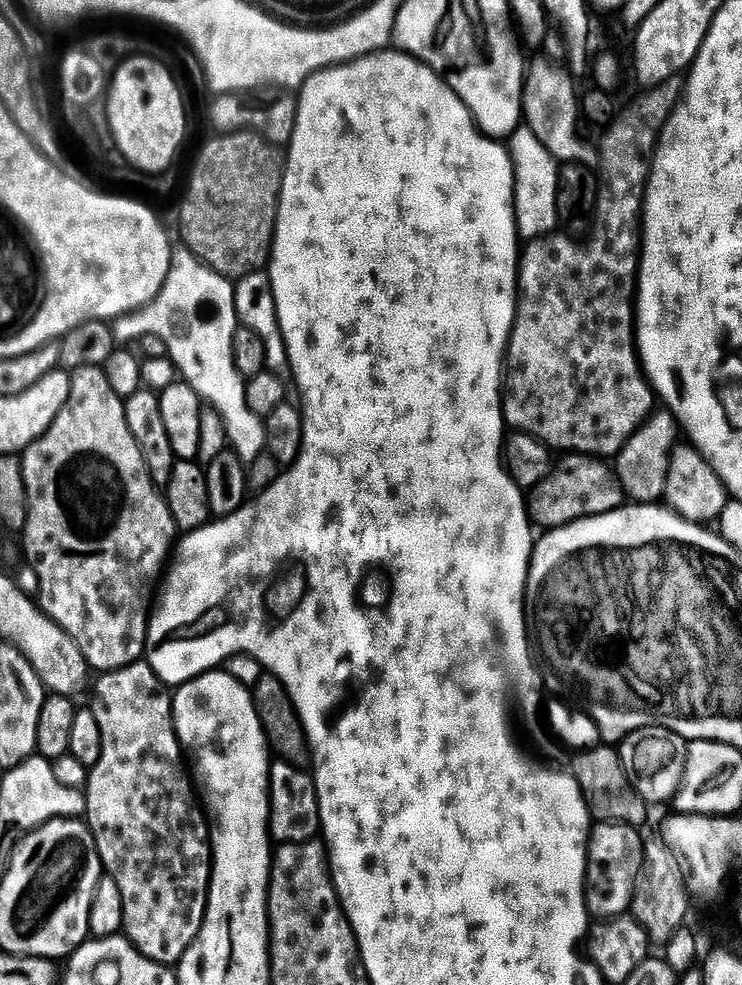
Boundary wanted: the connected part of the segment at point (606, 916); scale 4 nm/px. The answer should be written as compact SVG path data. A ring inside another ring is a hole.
M597 823L589 831L588 865L584 871L584 904L589 917L597 921L614 920L631 909L636 883L644 869L644 841L641 829L625 824Z

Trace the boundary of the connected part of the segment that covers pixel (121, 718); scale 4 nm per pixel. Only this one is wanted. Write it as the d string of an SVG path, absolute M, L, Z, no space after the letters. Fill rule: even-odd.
M146 662L127 664L124 668L116 668L113 672L105 672L99 677L96 684L96 693L92 696L90 707L94 718L98 718L98 726L102 730L102 758L90 769L86 795L88 811L86 823L92 832L96 849L100 855L101 869L114 882L118 882L118 890L122 893L122 918L124 919L123 935L146 958L159 964L169 966L179 965L186 950L194 942L198 930L204 921L204 911L208 905L208 884L212 881L212 841L210 839L210 825L206 813L198 799L197 789L194 787L193 777L186 767L186 756L180 746L180 739L176 737L176 727L172 721L173 693L154 674L154 670Z

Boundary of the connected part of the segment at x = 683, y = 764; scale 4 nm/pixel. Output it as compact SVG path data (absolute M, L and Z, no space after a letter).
M639 728L620 741L618 751L626 774L649 805L669 803L679 792L688 766L689 745L683 736L665 728Z

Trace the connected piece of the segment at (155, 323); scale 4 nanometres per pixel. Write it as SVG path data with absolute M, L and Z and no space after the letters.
M176 246L172 250L170 274L166 274L166 282L162 286L162 290L145 308L119 317L115 321L114 331L117 341L120 342L132 339L135 341L146 334L154 334L158 338L162 338L162 342L166 342L168 347L167 357L175 364L183 383L189 384L200 395L201 401L208 403L209 400L216 407L217 414L224 419L224 432L228 435L229 442L237 444L237 446L232 446L238 449L239 455L245 461L253 462L265 451L266 437L264 420L247 408L245 377L240 376L234 366L232 343L238 327L236 307L234 306L235 293L233 281L228 277L218 274L213 268L207 268L189 248Z

